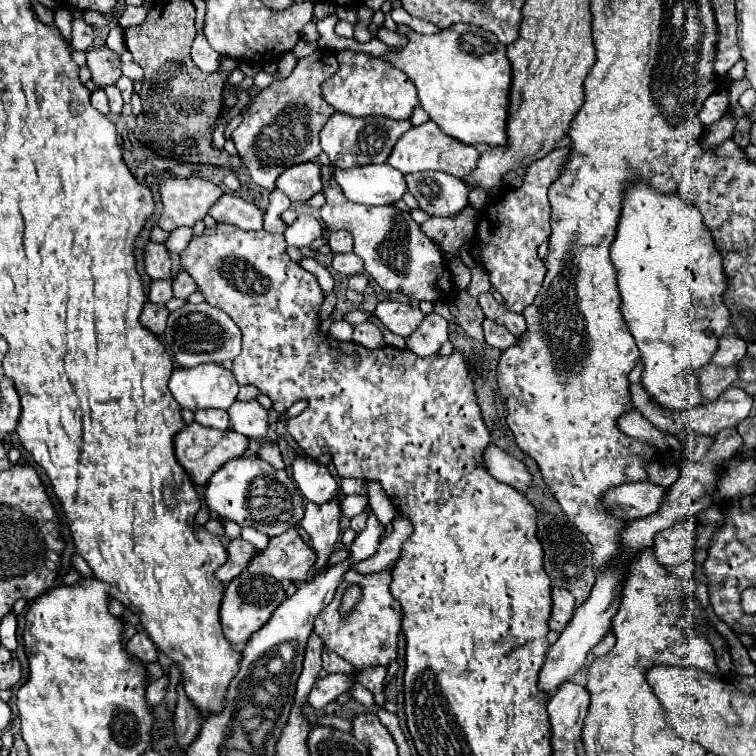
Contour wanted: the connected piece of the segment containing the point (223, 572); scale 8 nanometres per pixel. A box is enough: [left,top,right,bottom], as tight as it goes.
[215,538,257,582]

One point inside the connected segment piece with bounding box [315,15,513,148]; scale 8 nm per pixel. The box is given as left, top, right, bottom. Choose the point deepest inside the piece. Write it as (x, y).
(463, 78)

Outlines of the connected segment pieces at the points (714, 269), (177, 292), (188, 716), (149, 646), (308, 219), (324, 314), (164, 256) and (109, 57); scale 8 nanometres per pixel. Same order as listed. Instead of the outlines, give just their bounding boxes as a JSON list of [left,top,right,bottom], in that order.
[[611,182,731,414],[173,270,197,300],[175,684,201,748],[127,632,157,664],[285,214,323,248],[319,291,336,322],[143,242,171,280],[87,48,121,88]]

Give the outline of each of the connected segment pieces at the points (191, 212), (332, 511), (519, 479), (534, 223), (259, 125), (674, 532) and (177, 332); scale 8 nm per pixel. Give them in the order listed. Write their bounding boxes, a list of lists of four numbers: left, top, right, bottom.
[[157,178,223,232],[301,498,341,572],[479,444,531,492],[477,148,569,314],[231,54,337,192],[653,522,695,568],[165,302,241,368]]

